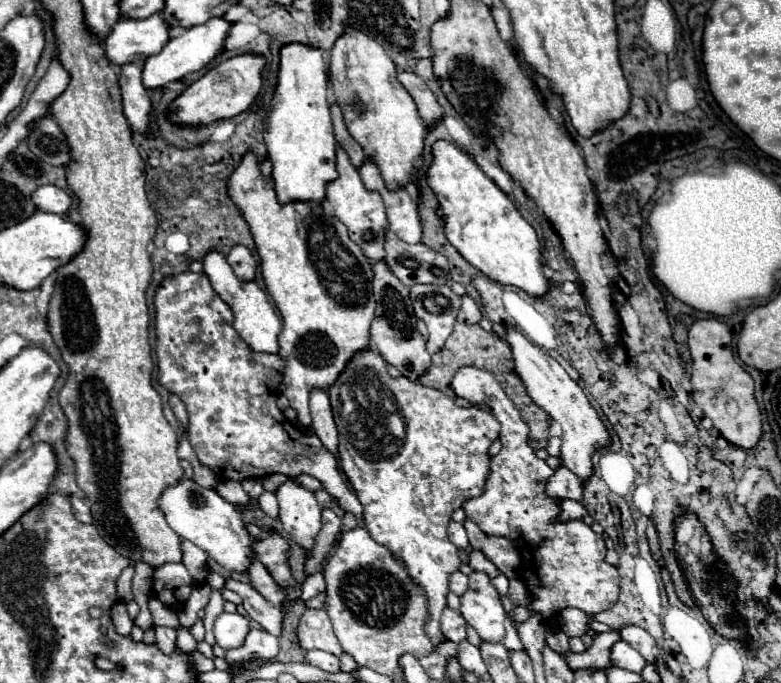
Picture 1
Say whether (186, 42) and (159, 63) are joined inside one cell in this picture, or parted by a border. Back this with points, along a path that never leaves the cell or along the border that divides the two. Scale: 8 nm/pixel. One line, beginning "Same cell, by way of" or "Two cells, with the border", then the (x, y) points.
Same cell, by way of (173, 60)

